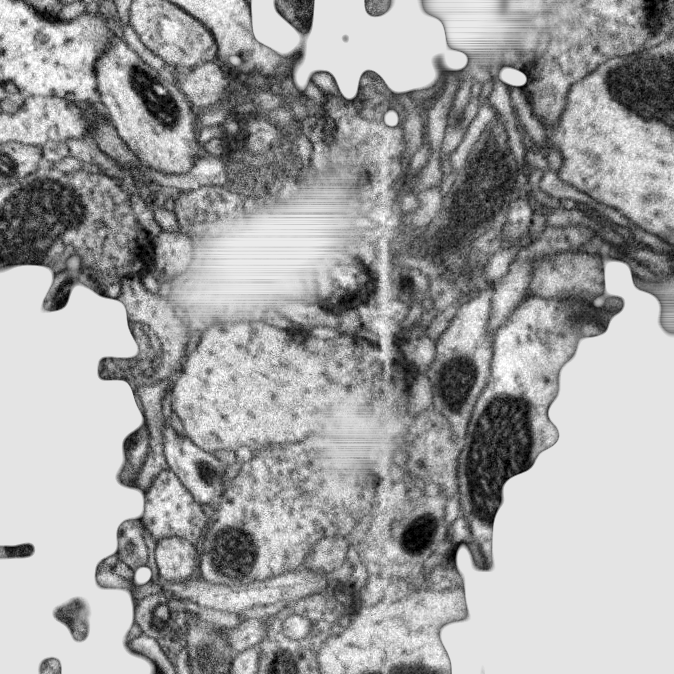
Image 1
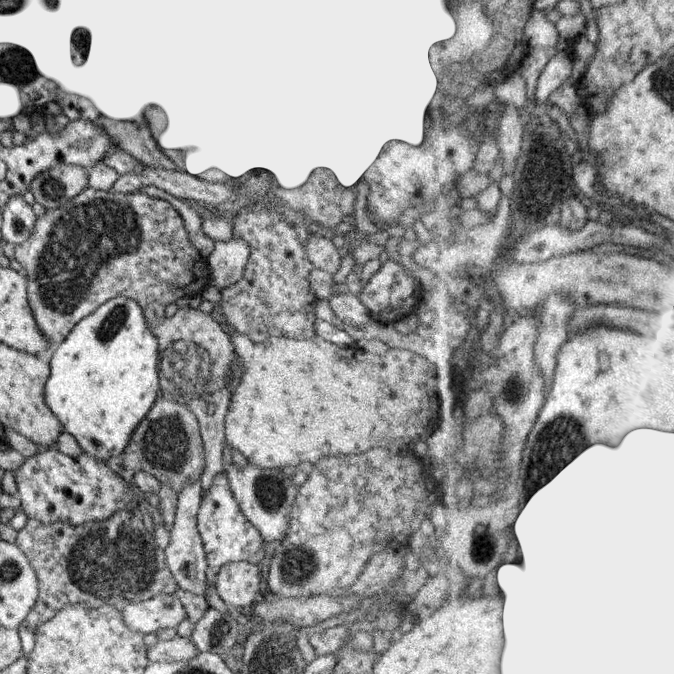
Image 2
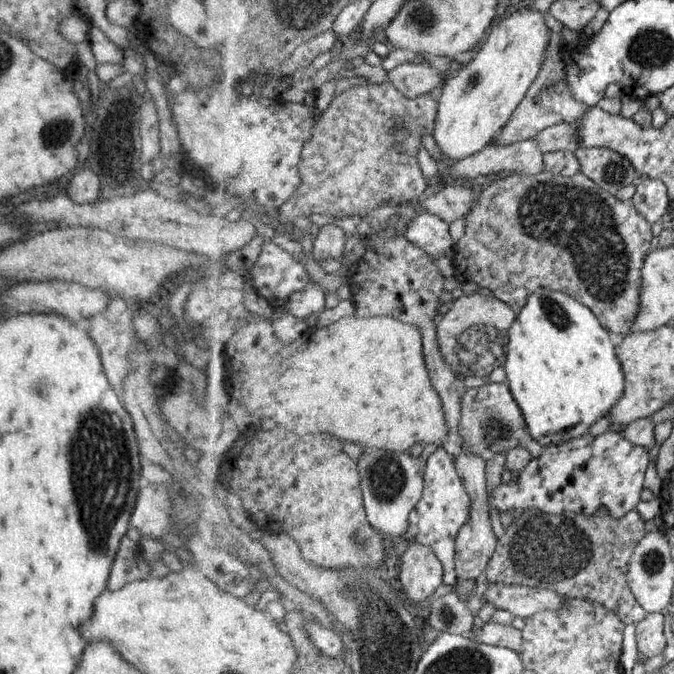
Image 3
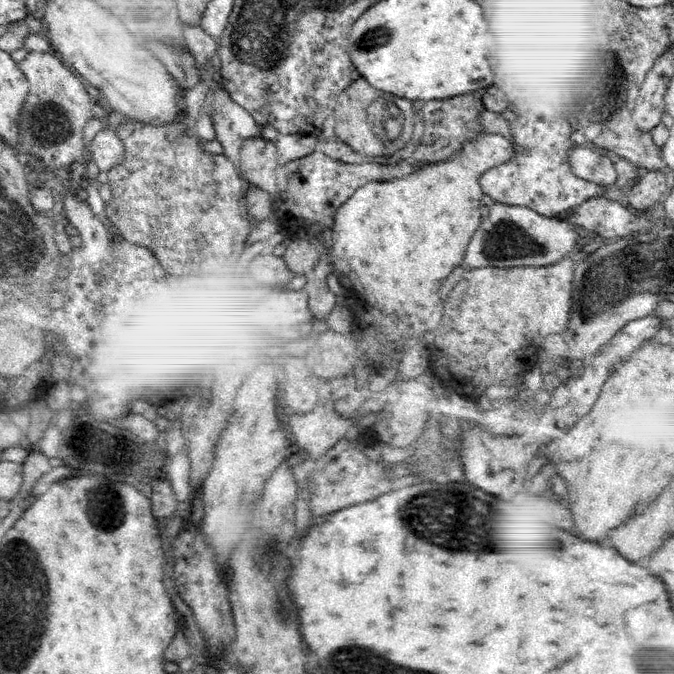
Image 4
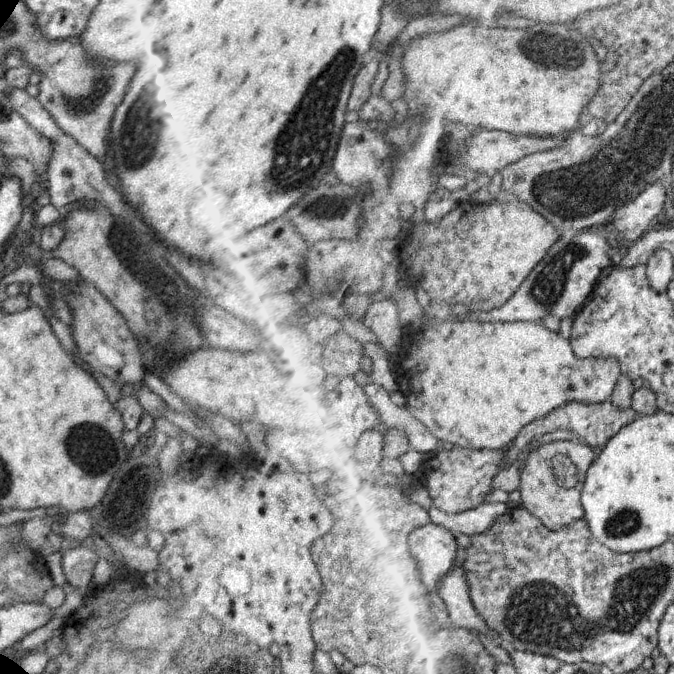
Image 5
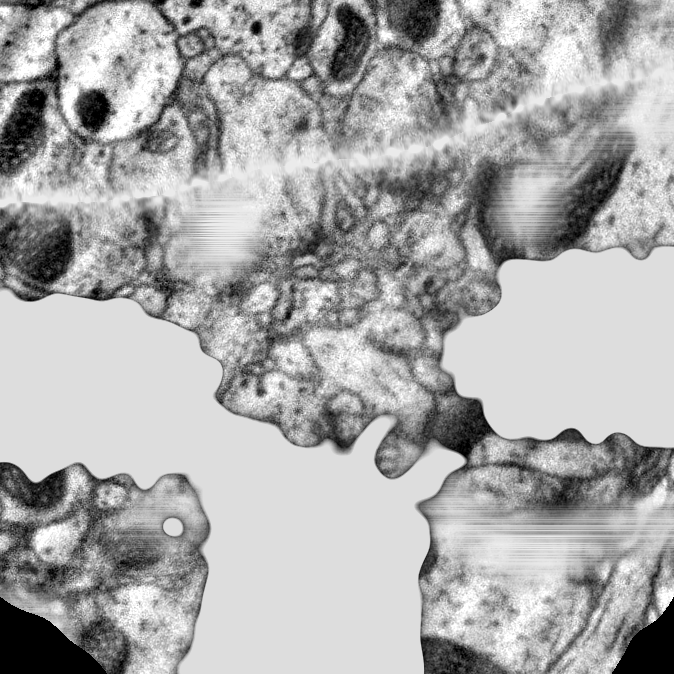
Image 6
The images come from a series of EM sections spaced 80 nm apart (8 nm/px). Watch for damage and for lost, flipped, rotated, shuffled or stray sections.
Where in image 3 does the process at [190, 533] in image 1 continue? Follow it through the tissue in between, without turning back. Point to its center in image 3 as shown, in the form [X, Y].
[445, 507]

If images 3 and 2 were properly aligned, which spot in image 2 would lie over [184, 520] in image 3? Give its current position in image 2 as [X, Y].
[472, 540]

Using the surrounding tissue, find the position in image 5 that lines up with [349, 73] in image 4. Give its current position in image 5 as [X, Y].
[571, 523]

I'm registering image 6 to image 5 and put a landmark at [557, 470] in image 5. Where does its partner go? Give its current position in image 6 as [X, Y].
[174, 151]

